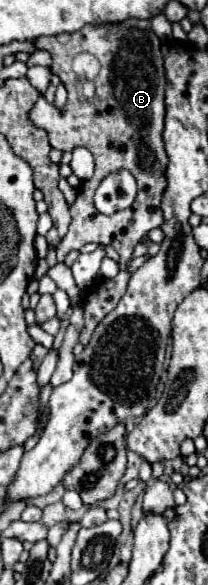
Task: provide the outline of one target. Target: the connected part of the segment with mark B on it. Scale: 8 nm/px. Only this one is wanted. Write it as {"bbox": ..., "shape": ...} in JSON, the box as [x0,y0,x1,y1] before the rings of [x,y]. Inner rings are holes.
{"bbox":[33,19,167,343],"shape":[[[127,19],[123,23],[97,23],[97,25],[85,25],[83,31],[77,33],[69,33],[69,35],[53,35],[53,37],[41,37],[37,39],[37,47],[45,49],[51,53],[53,57],[53,65],[51,67],[65,67],[65,75],[61,77],[63,85],[67,87],[69,99],[65,103],[63,109],[57,109],[54,104],[49,104],[44,96],[39,97],[33,107],[33,123],[37,123],[37,127],[45,129],[49,133],[49,143],[55,149],[61,151],[73,151],[75,147],[85,147],[93,153],[95,157],[95,175],[89,181],[83,181],[79,187],[79,195],[77,201],[71,207],[71,225],[67,235],[61,239],[61,243],[57,245],[57,261],[63,263],[67,253],[73,249],[83,247],[85,243],[93,241],[99,245],[111,245],[117,253],[119,253],[119,267],[121,273],[113,279],[105,279],[99,281],[95,287],[91,287],[83,301],[81,301],[81,309],[85,315],[85,323],[79,335],[79,343],[81,337],[83,339],[91,339],[95,327],[101,323],[101,319],[119,303],[119,299],[125,295],[125,287],[127,281],[131,277],[129,273],[129,263],[133,257],[133,249],[135,245],[155,227],[163,225],[163,211],[161,211],[161,199],[167,187],[167,177],[165,177],[165,169],[167,169],[167,153],[163,147],[163,117],[165,117],[165,101],[163,101],[163,93],[165,93],[165,69],[163,69],[163,55],[161,55],[161,41],[155,35],[155,31],[151,29],[151,23],[147,19]],[[79,53],[91,53],[101,61],[101,73],[97,73],[97,79],[83,79],[79,81],[77,75],[71,69],[73,57]],[[117,169],[129,169],[135,179],[137,179],[137,187],[139,193],[135,197],[133,207],[117,211],[113,215],[103,215],[95,209],[93,205],[93,195],[97,185],[101,183],[103,177],[109,175],[109,171],[117,171]]]}

